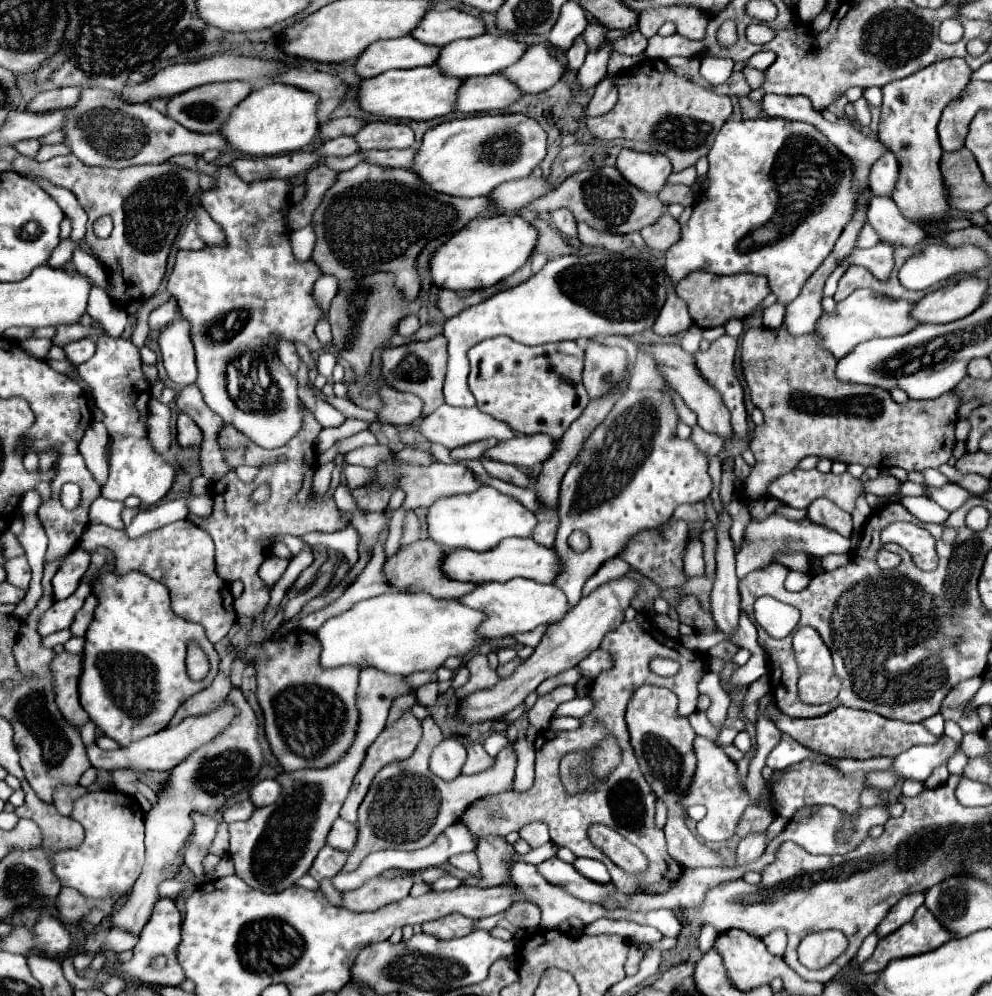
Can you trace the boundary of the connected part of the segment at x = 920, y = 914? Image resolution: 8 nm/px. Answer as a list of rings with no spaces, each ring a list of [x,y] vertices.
[[[921,906],[915,912],[913,920],[879,940],[873,956],[865,960],[859,970],[865,974],[879,972],[889,964],[889,960],[931,952],[947,940],[949,932],[935,920],[935,916],[925,906]]]

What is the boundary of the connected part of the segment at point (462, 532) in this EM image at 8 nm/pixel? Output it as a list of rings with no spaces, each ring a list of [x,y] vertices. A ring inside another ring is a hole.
[[[483,486],[469,494],[459,496],[447,496],[439,498],[435,504],[429,506],[427,512],[427,532],[429,538],[437,544],[443,544],[443,548],[471,548],[477,552],[483,552],[487,548],[497,546],[503,538],[511,536],[531,536],[531,530],[535,528],[537,520],[535,516],[521,506],[517,500],[499,494],[495,488]]]

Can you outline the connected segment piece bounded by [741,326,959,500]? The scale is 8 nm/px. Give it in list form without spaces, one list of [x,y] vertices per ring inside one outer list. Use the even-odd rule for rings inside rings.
[[[761,326],[761,328],[747,328],[747,330],[745,330],[743,342],[741,342],[741,368],[743,368],[743,378],[745,378],[745,382],[747,382],[747,388],[749,388],[749,394],[751,394],[751,402],[753,402],[753,404],[763,412],[763,416],[765,416],[765,422],[763,422],[761,426],[755,426],[755,432],[751,434],[751,442],[749,442],[749,450],[753,452],[757,464],[751,468],[751,474],[749,474],[749,476],[745,478],[745,482],[743,482],[743,492],[745,492],[747,498],[757,500],[757,498],[763,494],[763,490],[767,488],[767,484],[769,484],[771,480],[775,480],[775,478],[779,478],[779,476],[791,472],[791,470],[797,466],[797,462],[799,462],[801,458],[805,458],[805,456],[825,456],[825,458],[829,458],[829,460],[839,460],[839,462],[845,462],[845,464],[853,464],[853,462],[855,462],[855,464],[861,464],[863,468],[869,468],[869,466],[875,466],[875,468],[899,466],[899,468],[903,468],[903,470],[907,470],[907,472],[913,472],[913,470],[923,472],[923,470],[927,470],[927,468],[939,468],[941,464],[945,464],[945,462],[951,458],[953,444],[955,444],[953,428],[955,428],[955,422],[957,422],[957,406],[959,406],[959,398],[957,398],[957,396],[953,396],[951,392],[947,392],[947,394],[939,396],[937,400],[909,400],[907,404],[897,404],[897,402],[893,402],[891,394],[889,394],[887,390],[883,390],[883,388],[861,386],[861,384],[843,384],[843,382],[839,382],[839,380],[835,378],[835,374],[833,374],[835,364],[837,364],[837,360],[835,360],[829,352],[821,350],[821,348],[817,346],[815,336],[811,336],[811,334],[793,338],[793,336],[787,334],[787,330],[785,330],[783,326],[777,328],[777,330],[763,328],[763,326]]]

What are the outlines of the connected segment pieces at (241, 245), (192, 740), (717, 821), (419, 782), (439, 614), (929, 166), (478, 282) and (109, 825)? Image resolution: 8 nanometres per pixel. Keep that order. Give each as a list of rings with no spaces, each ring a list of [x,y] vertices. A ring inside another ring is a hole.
[[[221,166],[215,176],[217,180],[217,188],[215,190],[209,190],[209,192],[203,192],[201,196],[201,202],[203,202],[203,208],[209,212],[209,216],[213,220],[217,220],[217,224],[223,226],[225,234],[227,234],[227,246],[225,248],[219,248],[219,246],[205,246],[203,250],[197,250],[197,252],[187,252],[187,250],[179,250],[177,252],[177,262],[175,262],[175,268],[167,280],[167,292],[177,298],[177,304],[179,304],[179,312],[183,314],[183,318],[191,324],[191,342],[195,344],[195,356],[197,356],[197,370],[199,370],[199,376],[197,376],[197,386],[203,394],[203,400],[209,404],[209,408],[221,416],[221,420],[233,428],[237,428],[241,434],[245,434],[251,442],[255,442],[257,446],[263,446],[263,448],[279,448],[283,444],[287,444],[297,432],[299,432],[299,426],[301,426],[301,420],[307,412],[305,404],[299,400],[299,390],[297,390],[297,380],[293,374],[289,374],[289,370],[281,364],[281,360],[277,358],[275,354],[275,338],[283,336],[285,340],[299,340],[303,342],[309,350],[321,350],[325,346],[321,346],[321,342],[317,340],[317,336],[313,334],[313,328],[315,324],[323,318],[323,312],[317,308],[317,304],[313,302],[311,298],[311,288],[313,288],[313,282],[319,278],[319,268],[315,266],[313,260],[307,260],[303,264],[299,264],[291,252],[291,246],[289,246],[289,228],[287,228],[287,212],[289,212],[289,182],[287,180],[263,180],[263,182],[243,182],[239,176],[235,176],[235,172],[229,168],[229,166]],[[231,312],[239,312],[237,314],[237,320],[229,320],[229,314]]]
[[[223,702],[217,710],[213,710],[207,716],[187,718],[187,720],[183,720],[181,724],[177,724],[173,728],[165,728],[165,730],[161,730],[157,734],[151,734],[147,738],[141,738],[141,740],[135,740],[127,748],[117,748],[113,752],[107,752],[107,750],[101,750],[97,744],[93,744],[91,748],[87,748],[87,756],[89,756],[93,768],[107,770],[107,772],[121,770],[121,768],[131,768],[133,772],[149,772],[149,770],[159,770],[161,772],[161,770],[171,770],[187,754],[191,754],[195,748],[203,746],[215,734],[219,734],[229,724],[229,720],[233,718],[233,714],[235,714],[235,710]]]
[[[695,736],[693,740],[693,748],[695,748],[695,756],[697,756],[697,768],[695,768],[695,776],[685,792],[685,798],[681,800],[681,804],[693,806],[693,804],[703,804],[707,808],[707,816],[699,822],[699,836],[705,840],[727,840],[735,834],[735,826],[737,820],[741,818],[743,810],[753,804],[749,794],[739,788],[737,782],[737,766],[731,758],[727,758],[727,754],[715,746],[711,740],[703,738],[703,736]]]
[[[432,717],[423,719],[423,738],[417,744],[413,756],[401,762],[387,764],[373,780],[365,800],[359,806],[359,840],[347,864],[361,864],[365,856],[385,848],[401,848],[401,850],[417,850],[429,846],[447,826],[459,822],[463,812],[475,802],[489,794],[499,794],[511,790],[511,782],[515,776],[517,754],[513,744],[503,748],[495,758],[495,764],[473,776],[461,774],[453,782],[445,782],[429,772],[429,756],[437,744],[443,742],[441,729]]]
[[[385,592],[375,598],[367,598],[357,602],[347,612],[329,618],[323,626],[315,632],[317,640],[321,642],[321,668],[337,668],[355,664],[357,668],[373,666],[387,674],[409,676],[417,670],[435,670],[439,668],[449,656],[467,654],[481,638],[475,634],[475,628],[483,620],[483,612],[467,608],[457,600],[437,600],[427,594],[407,594],[407,592]]]
[[[949,58],[923,68],[923,72],[915,72],[915,76],[907,76],[907,80],[895,80],[883,86],[879,140],[899,160],[899,180],[891,198],[901,214],[913,222],[937,222],[949,212],[947,192],[939,172],[941,146],[937,122],[943,108],[967,86],[971,72],[963,58]]]
[[[519,216],[475,218],[471,224],[455,232],[429,258],[431,282],[447,290],[477,290],[487,288],[521,268],[535,248],[535,228]]]
[[[89,792],[75,802],[71,818],[85,828],[85,840],[79,848],[53,856],[53,870],[61,886],[71,886],[89,898],[123,898],[139,878],[145,860],[145,826],[139,802],[121,792]]]

